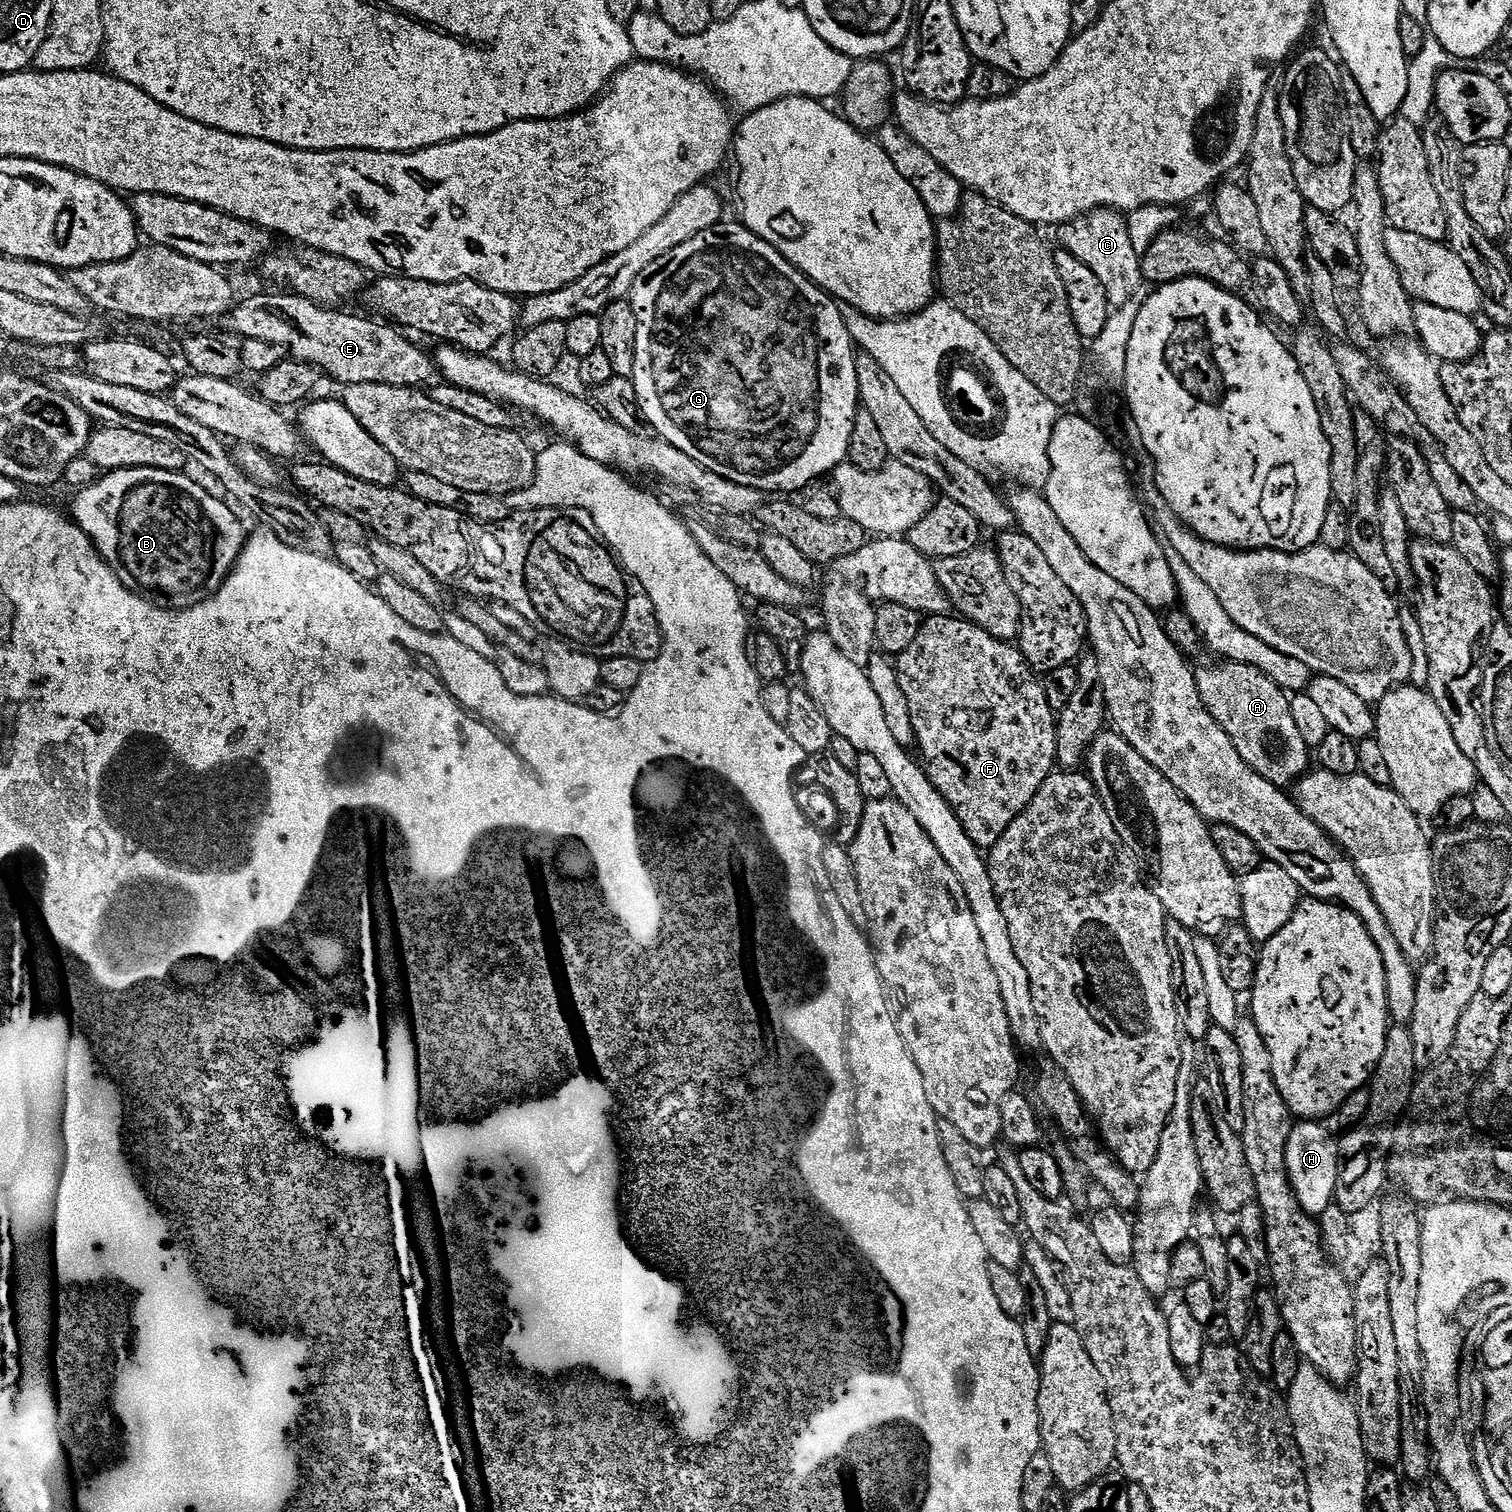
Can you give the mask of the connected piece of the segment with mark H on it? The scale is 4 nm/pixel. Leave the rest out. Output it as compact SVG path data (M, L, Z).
M1300 1120L1289 1127L1284 1143L1288 1181L1296 1201L1308 1216L1318 1218L1334 1202L1339 1168L1339 1145L1327 1127L1316 1120Z

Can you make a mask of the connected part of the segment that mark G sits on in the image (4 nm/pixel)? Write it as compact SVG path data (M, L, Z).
M728 223L716 224L698 234L698 238L690 238L690 242L674 246L670 254L662 254L658 262L650 262L650 266L638 274L630 297L634 318L638 318L634 370L630 379L634 382L634 390L638 390L642 414L659 439L682 450L682 454L690 454L694 462L702 462L706 470L714 470L714 474L722 474L722 478L730 482L754 487L765 494L796 494L815 485L820 480L819 476L832 474L848 460L850 434L854 434L856 413L861 407L858 376L855 374L858 352L840 313L840 304L833 297L794 267L777 248L744 227L743 223Z

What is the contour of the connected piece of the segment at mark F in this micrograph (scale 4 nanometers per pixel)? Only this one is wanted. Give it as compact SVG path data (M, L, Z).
M956 614L929 615L921 623L918 638L914 638L914 642L910 642L910 646L906 646L903 654L895 657L894 663L898 682L902 686L902 694L906 696L910 720L913 722L914 744L916 748L920 747L920 752L924 755L923 763L926 765L928 781L942 794L942 798L952 808L958 822L962 822L966 834L975 842L976 847L981 850L991 850L1002 839L1005 830L1019 818L1022 812L1026 811L1029 802L1036 797L1038 790L1046 782L1046 778L1052 775L1057 767L1056 722L1058 716L1053 712L1050 702L1046 702L1041 677L1029 666L1019 647L994 638L986 630L982 630L978 625L972 624Z

